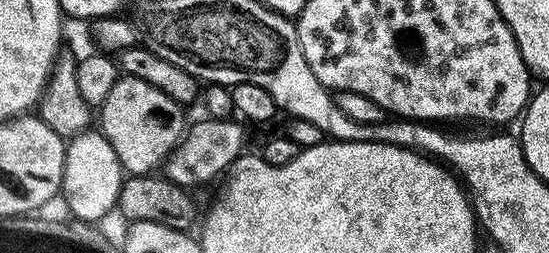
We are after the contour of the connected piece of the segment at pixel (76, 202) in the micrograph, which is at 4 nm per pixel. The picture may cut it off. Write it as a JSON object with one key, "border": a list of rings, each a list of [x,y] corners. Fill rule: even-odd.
{"border":[[[99,131],[79,133],[67,142],[64,151],[64,183],[62,198],[68,204],[67,211],[73,218],[88,222],[101,222],[102,217],[117,208],[116,199],[120,194],[122,170],[114,147]]]}

